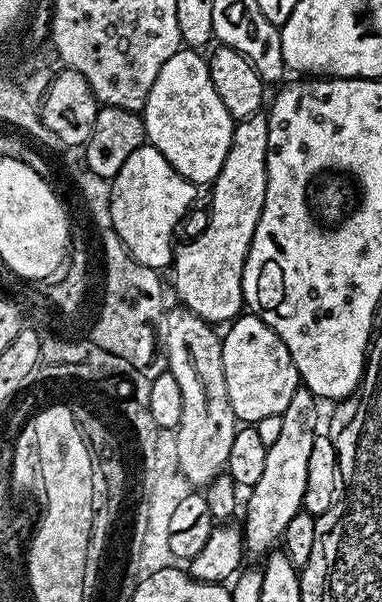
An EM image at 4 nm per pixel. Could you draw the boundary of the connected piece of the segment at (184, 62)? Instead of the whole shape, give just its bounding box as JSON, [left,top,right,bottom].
[142,50,234,185]

